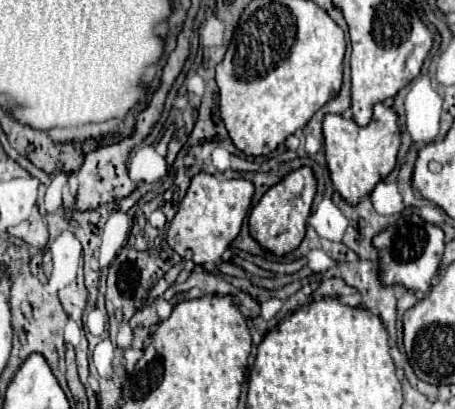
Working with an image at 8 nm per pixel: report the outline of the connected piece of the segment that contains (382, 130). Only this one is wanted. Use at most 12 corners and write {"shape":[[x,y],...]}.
{"shape":[[383,103],[359,127],[323,117],[331,183],[351,205],[393,171],[401,135]]}

